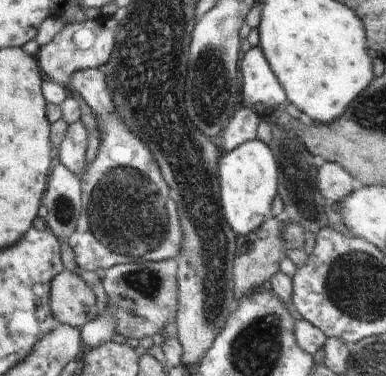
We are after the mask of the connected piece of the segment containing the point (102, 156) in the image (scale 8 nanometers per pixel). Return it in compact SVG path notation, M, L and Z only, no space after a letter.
M100 68L74 70L67 89L80 94L96 112L101 137L96 159L80 176L82 209L76 230L68 239L78 267L96 271L133 261L175 258L182 248L177 206L170 200L169 188L150 148L118 114L106 75Z

